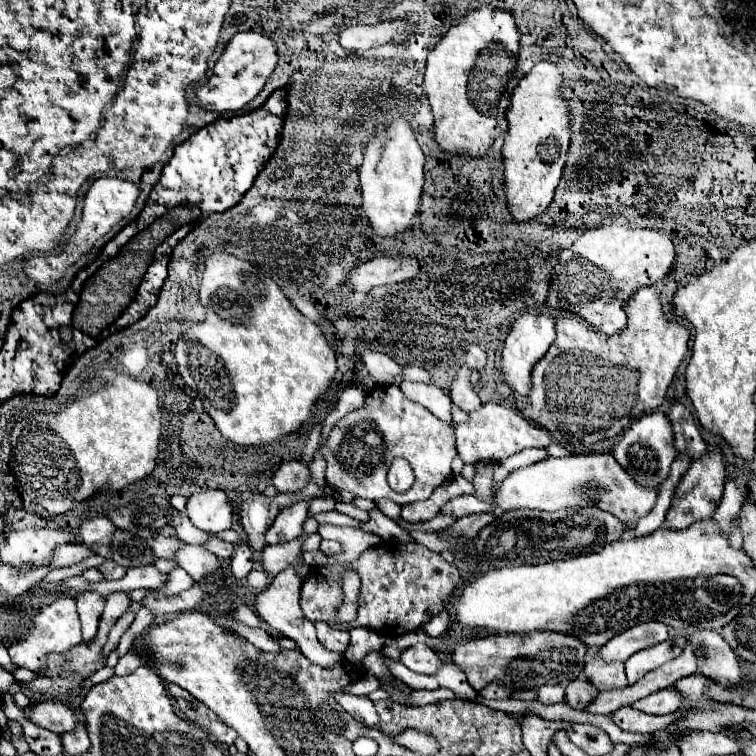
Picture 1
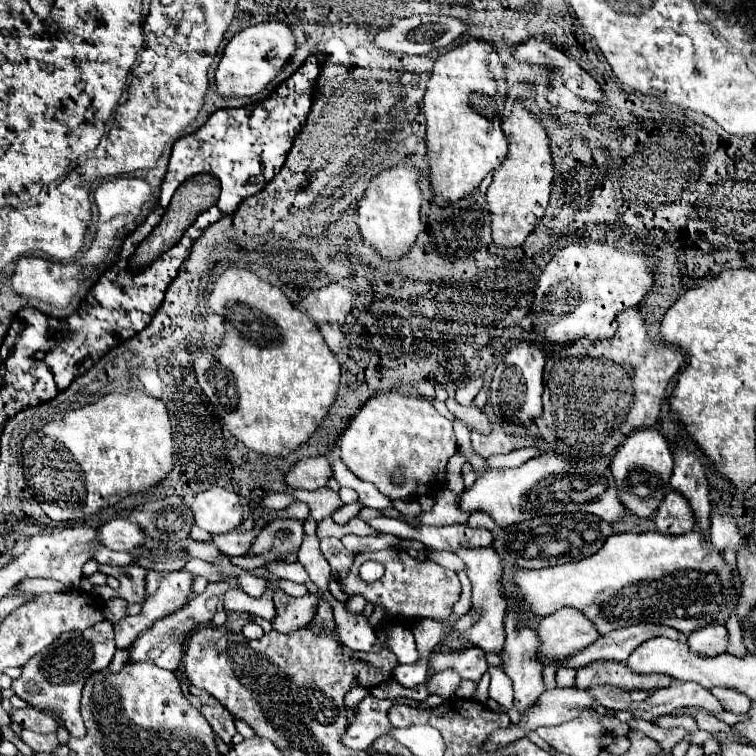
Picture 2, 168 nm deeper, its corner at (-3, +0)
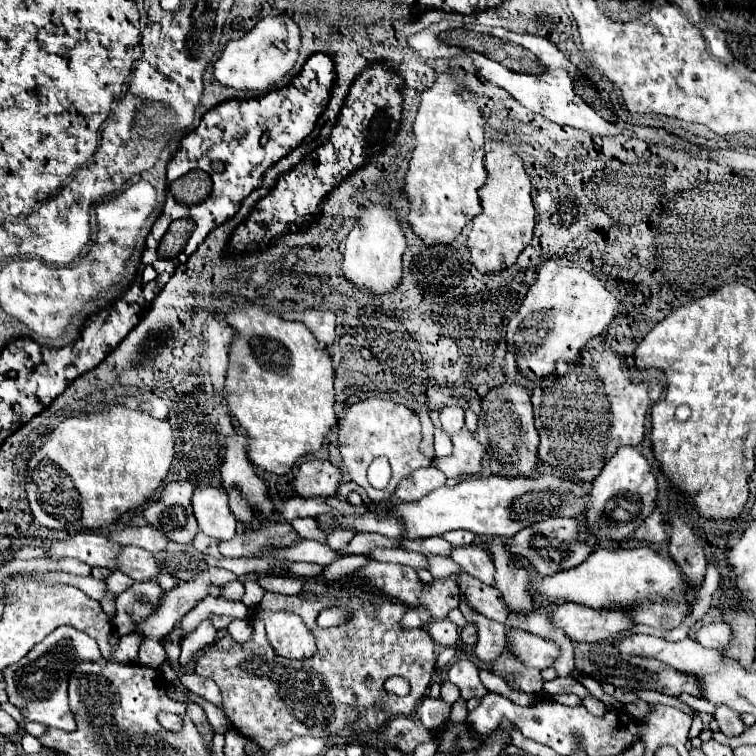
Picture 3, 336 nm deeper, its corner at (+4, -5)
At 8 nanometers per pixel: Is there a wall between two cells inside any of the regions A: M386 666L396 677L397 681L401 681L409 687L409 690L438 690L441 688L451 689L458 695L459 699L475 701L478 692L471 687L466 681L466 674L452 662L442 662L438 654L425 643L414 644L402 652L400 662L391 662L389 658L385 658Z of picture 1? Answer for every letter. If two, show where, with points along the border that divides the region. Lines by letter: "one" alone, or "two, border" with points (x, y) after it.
A: two, border (400, 662), (415, 672), (428, 674), (433, 673), (443, 663)

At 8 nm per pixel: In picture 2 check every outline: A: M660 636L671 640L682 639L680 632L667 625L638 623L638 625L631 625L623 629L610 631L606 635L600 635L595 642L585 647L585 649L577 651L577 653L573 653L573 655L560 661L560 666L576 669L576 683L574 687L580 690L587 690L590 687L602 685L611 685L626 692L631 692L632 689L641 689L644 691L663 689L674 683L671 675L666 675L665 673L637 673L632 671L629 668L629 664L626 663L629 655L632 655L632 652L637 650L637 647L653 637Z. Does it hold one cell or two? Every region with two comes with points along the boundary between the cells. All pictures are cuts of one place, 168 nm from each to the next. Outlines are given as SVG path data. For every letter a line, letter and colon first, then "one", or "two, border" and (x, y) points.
A: two, border (625, 662), (623, 660), (597, 659), (580, 666), (576, 670)

